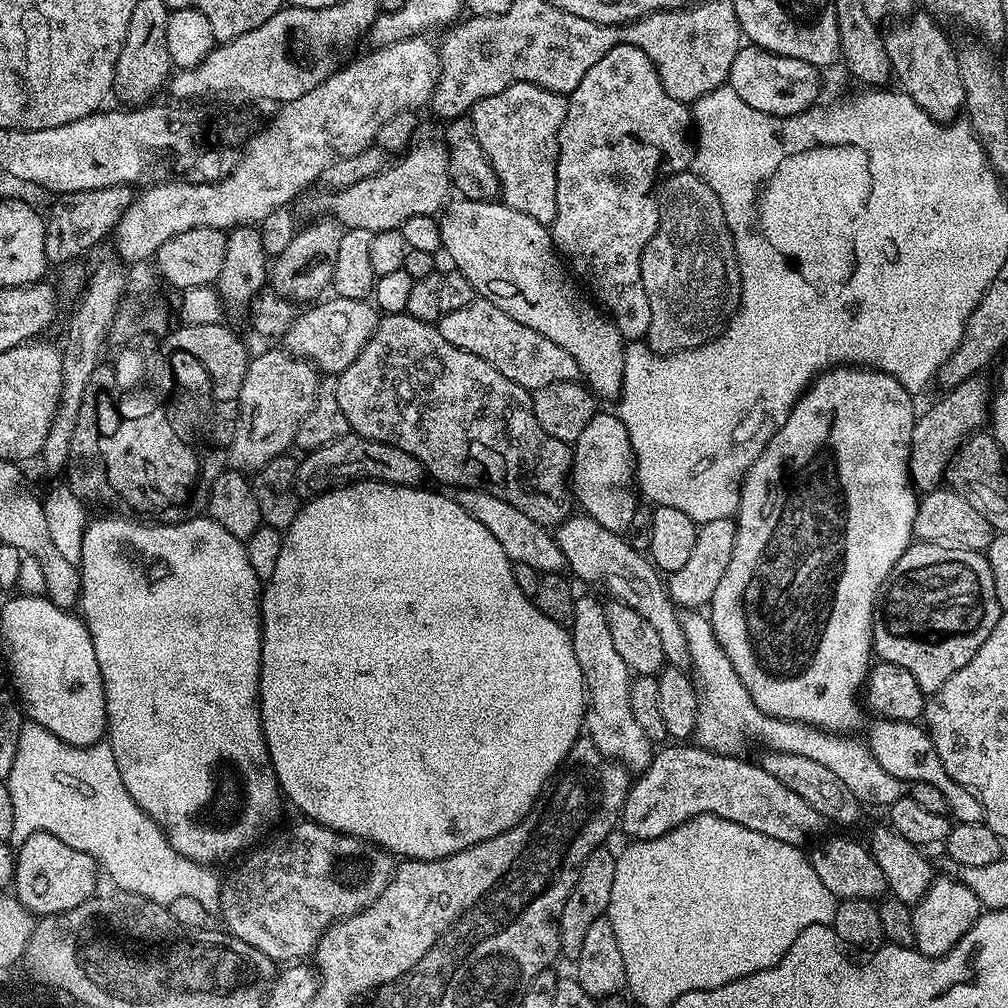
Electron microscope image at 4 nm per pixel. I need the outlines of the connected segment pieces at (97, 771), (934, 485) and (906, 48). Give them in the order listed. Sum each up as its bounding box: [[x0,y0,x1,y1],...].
[[6,722,221,914],[908,377,990,494],[883,10,964,122]]

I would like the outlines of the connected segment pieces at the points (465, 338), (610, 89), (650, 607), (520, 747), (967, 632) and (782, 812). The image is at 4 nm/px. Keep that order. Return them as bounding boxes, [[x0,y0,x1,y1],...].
[[438,298,581,390],[550,44,694,342],[554,514,692,668],[260,480,586,860],[872,542,1002,694],[619,746,826,846]]

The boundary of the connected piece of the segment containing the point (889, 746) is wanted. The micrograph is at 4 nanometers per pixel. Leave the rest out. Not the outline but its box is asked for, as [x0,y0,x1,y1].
[870,719,984,824]

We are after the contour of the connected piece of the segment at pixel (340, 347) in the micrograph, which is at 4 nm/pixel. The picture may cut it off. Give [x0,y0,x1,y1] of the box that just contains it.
[282,296,378,374]

